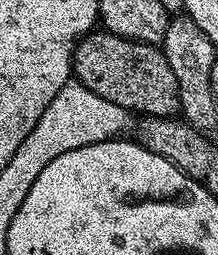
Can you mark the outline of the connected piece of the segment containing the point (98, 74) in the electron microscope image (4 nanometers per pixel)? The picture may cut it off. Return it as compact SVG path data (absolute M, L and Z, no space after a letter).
M92 31L81 36L78 44L71 51L70 60L75 80L85 85L90 91L94 91L94 95L102 95L102 99L106 99L110 103L118 103L123 109L129 111L137 109L137 114L151 117L175 116L180 108L178 83L163 48L147 41L120 37L117 33L96 32Z

